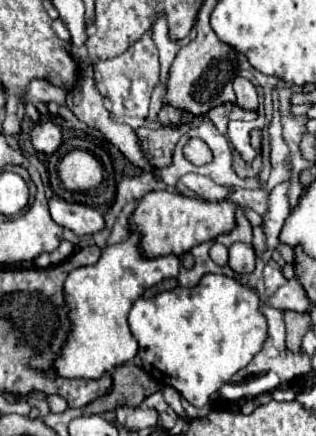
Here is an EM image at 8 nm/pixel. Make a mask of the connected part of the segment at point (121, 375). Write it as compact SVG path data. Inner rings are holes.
M124 364L118 366L112 372L114 378L114 388L110 394L90 402L84 408L84 414L96 414L96 412L106 412L106 410L116 410L118 406L140 406L140 402L150 396L156 390L162 390L162 384L154 384L154 380L136 364Z

